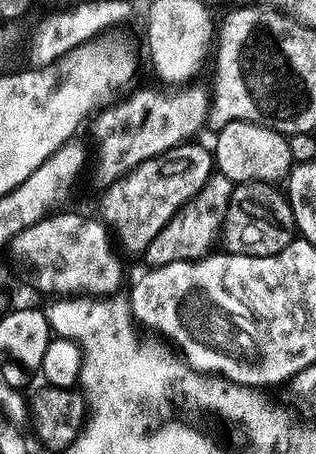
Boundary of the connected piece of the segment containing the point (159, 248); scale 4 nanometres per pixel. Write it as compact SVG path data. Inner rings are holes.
M214 171L199 191L174 214L171 222L167 222L167 226L163 226L163 230L159 230L159 234L155 234L153 241L145 247L143 259L146 260L146 265L149 268L159 268L171 262L202 260L203 257L210 255L216 249L213 247L218 247L221 227L225 221L234 187L231 178Z

